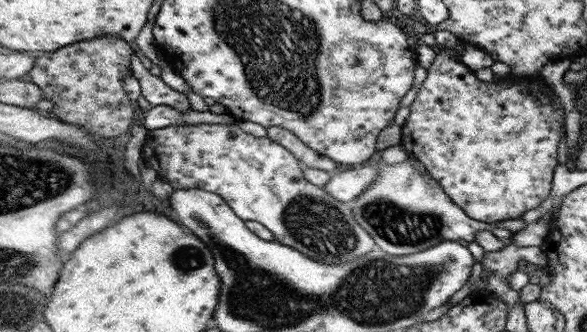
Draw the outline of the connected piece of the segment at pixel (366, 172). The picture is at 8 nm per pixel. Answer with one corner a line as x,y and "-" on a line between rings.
377,164
357,166
350,170
340,171
332,176
332,179
324,186
324,189
336,199
344,203
359,198
364,190
376,181
380,168

